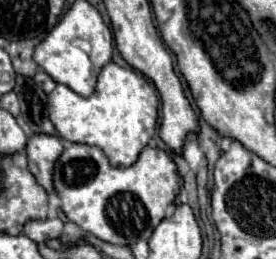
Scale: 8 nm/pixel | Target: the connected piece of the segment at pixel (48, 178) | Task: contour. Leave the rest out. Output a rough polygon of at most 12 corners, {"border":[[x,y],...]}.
{"border":[[59,136],[27,140],[29,172],[51,194],[53,164],[63,152]]}

